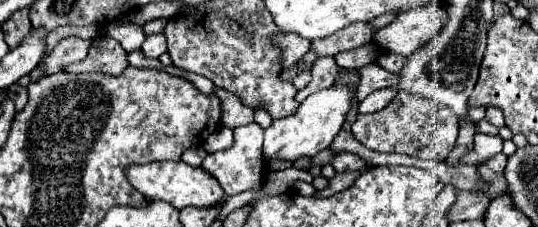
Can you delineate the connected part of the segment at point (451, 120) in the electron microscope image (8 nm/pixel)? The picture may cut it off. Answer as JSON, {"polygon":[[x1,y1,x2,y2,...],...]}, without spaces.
{"polygon":[[398,91,394,101,384,107,382,111,370,113,370,115,358,115,356,123,352,125,354,137,366,145,372,151,380,153,404,153,420,159,436,159,444,161,448,153,454,149,456,137,458,137,458,117,450,107,412,95,408,91]]}

